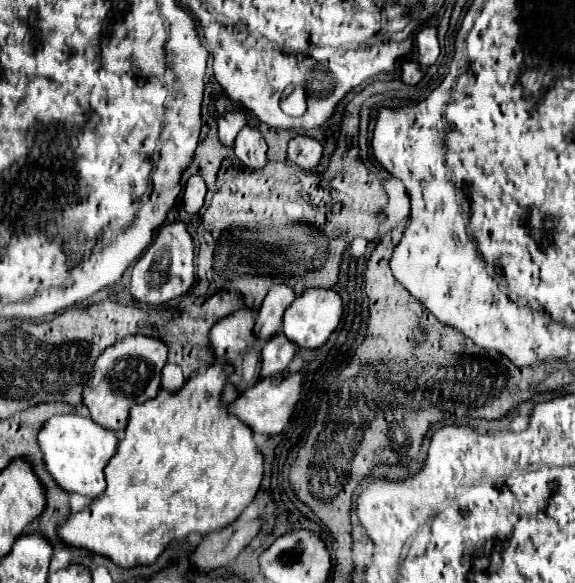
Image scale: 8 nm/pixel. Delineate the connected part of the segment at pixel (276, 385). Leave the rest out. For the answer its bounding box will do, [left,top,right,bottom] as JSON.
[229,373,303,435]

